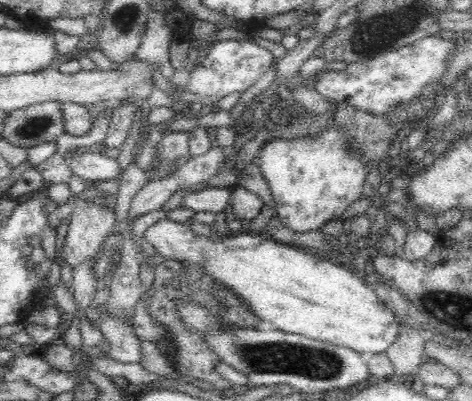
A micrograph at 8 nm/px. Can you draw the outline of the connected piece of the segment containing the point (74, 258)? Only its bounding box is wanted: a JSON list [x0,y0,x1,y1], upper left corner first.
[63,198,115,266]

